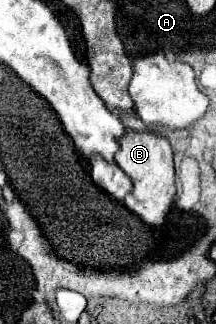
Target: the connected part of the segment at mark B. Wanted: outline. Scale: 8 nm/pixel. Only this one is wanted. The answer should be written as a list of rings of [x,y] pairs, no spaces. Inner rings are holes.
[[[133,130],[119,138],[119,152],[115,154],[115,164],[133,180],[133,192],[125,196],[125,206],[135,212],[143,222],[151,226],[161,226],[175,196],[175,170],[173,170],[173,150],[167,138],[153,130]]]

